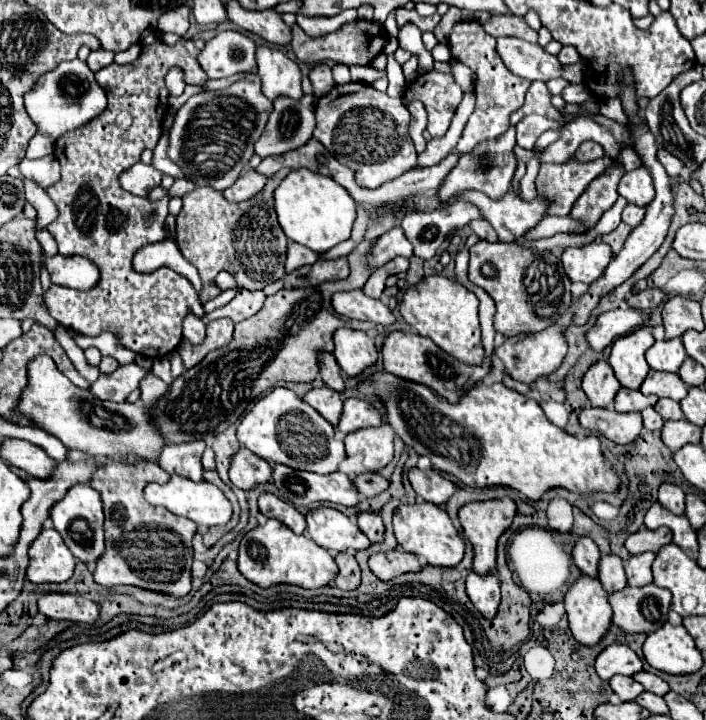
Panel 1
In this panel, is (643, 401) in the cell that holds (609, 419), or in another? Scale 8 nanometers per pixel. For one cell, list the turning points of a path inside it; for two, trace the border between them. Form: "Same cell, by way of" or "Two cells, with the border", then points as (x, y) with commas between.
Two cells, with the border (612, 406), (614, 407), (614, 410), (616, 410), (616, 412), (641, 413)

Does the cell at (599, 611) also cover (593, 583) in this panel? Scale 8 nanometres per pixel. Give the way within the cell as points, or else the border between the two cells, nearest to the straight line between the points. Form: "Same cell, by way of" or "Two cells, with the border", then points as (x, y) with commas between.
Same cell, by way of (585, 603)

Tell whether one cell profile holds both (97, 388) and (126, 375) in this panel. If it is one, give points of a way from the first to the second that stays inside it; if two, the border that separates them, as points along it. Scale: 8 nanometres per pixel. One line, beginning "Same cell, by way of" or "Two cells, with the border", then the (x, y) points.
Same cell, by way of (117, 384)

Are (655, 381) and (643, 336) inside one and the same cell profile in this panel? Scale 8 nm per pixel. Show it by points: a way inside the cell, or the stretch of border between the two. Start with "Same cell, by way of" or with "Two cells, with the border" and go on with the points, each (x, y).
Two cells, with the border (639, 390), (640, 386), (642, 385), (642, 382), (644, 382), (646, 376), (648, 375), (648, 372), (651, 369)

